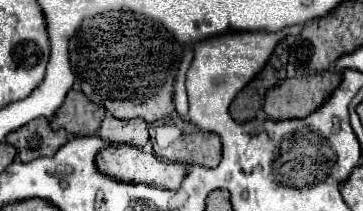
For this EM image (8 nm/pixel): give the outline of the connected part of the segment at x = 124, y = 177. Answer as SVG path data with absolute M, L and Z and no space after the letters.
M111 143L97 153L95 163L97 163L101 173L115 177L117 181L147 183L147 185L157 185L157 187L165 187L165 189L179 189L179 185L183 183L183 179L187 175L187 165L183 165L183 163L163 163L151 151L139 149L135 145L115 145L115 143Z

